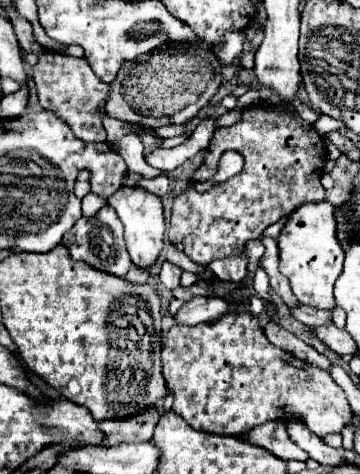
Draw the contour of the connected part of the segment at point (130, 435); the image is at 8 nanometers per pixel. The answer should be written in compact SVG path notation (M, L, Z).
M156 408L142 410L142 416L134 416L134 418L98 422L98 430L104 434L104 442L100 446L110 448L124 442L148 442L152 440L152 432L156 424L158 424Z

